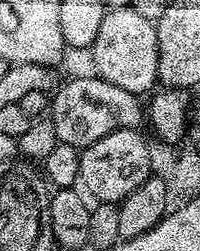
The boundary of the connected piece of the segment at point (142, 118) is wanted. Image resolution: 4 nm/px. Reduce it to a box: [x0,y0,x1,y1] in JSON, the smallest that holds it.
[51,76,147,151]

